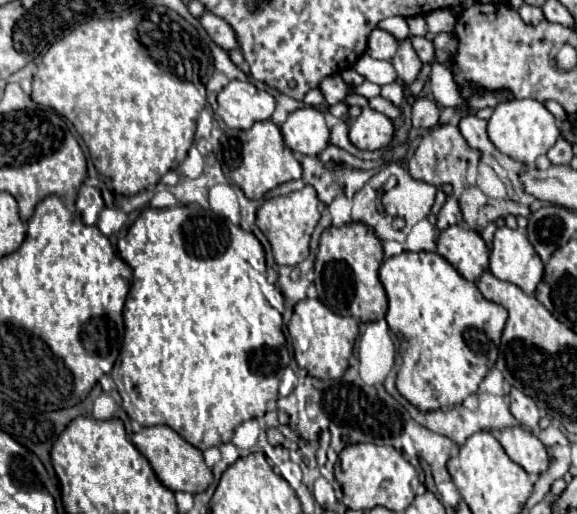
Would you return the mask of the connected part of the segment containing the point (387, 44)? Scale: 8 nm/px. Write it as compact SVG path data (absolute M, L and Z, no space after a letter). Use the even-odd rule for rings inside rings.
M372 30L372 34L368 36L368 50L366 50L372 58L380 58L380 60L390 60L396 52L396 40L392 34L384 32L384 30Z

